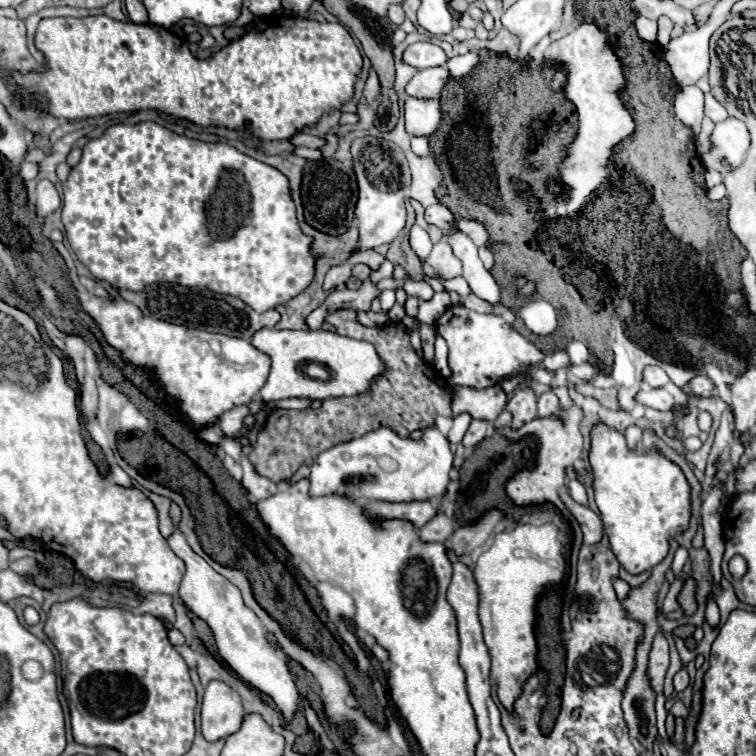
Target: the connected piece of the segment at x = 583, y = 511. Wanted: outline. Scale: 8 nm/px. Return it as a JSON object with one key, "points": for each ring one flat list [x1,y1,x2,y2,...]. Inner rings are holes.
{"points":[[560,488,558,492,560,500,564,502,564,506,568,508,568,512,576,518,576,522,580,524,582,528,582,534,584,534,584,544,596,544,600,542,604,530,602,530,602,520,598,514,594,514,588,506,582,506,582,504,576,504,570,496,568,496,568,490,566,488]]}

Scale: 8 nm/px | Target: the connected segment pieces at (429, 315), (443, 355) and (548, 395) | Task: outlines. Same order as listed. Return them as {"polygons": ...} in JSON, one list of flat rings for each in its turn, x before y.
{"polygons":[[[436,292,432,300,428,302,420,302,418,306,418,320,424,324,434,324,436,318,446,310,446,306,450,306,450,298,446,292]],[[436,332,436,370,440,370,440,374,444,378,448,378,448,346,446,346,446,340]],[[544,392,542,396,540,396,540,400,538,400,538,414,542,416,542,418,552,418,552,416,558,416,560,414,560,402,558,402,558,398,556,398,556,394,554,392]]]}

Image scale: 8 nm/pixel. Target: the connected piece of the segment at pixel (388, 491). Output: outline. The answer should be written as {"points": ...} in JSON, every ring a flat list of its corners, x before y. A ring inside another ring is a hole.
{"points":[[378,428,360,438,340,442,328,450,324,450,310,468,310,496,330,496,338,494,350,500,384,500,384,502,412,502,412,500,432,500,442,498,446,486,450,482,448,472,452,470,454,454,446,436,438,428,422,430,420,440,400,438,392,428]]}

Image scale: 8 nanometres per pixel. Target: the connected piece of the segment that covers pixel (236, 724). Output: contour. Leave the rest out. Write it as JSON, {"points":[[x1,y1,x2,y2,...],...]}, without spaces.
{"points":[[212,680,202,700,202,736,216,742,232,736,244,722,244,706,236,690,220,680]]}

